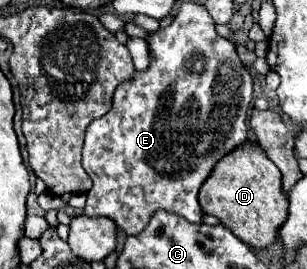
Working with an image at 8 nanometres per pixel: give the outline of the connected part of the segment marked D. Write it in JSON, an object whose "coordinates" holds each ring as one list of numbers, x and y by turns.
{"coordinates":[[245,143,231,151,219,165,215,165,209,179,199,191,199,205,203,213,215,215,231,233,235,233,249,247,265,249,277,243,277,231,287,221,289,201,281,191,281,173,267,161,259,143]]}

